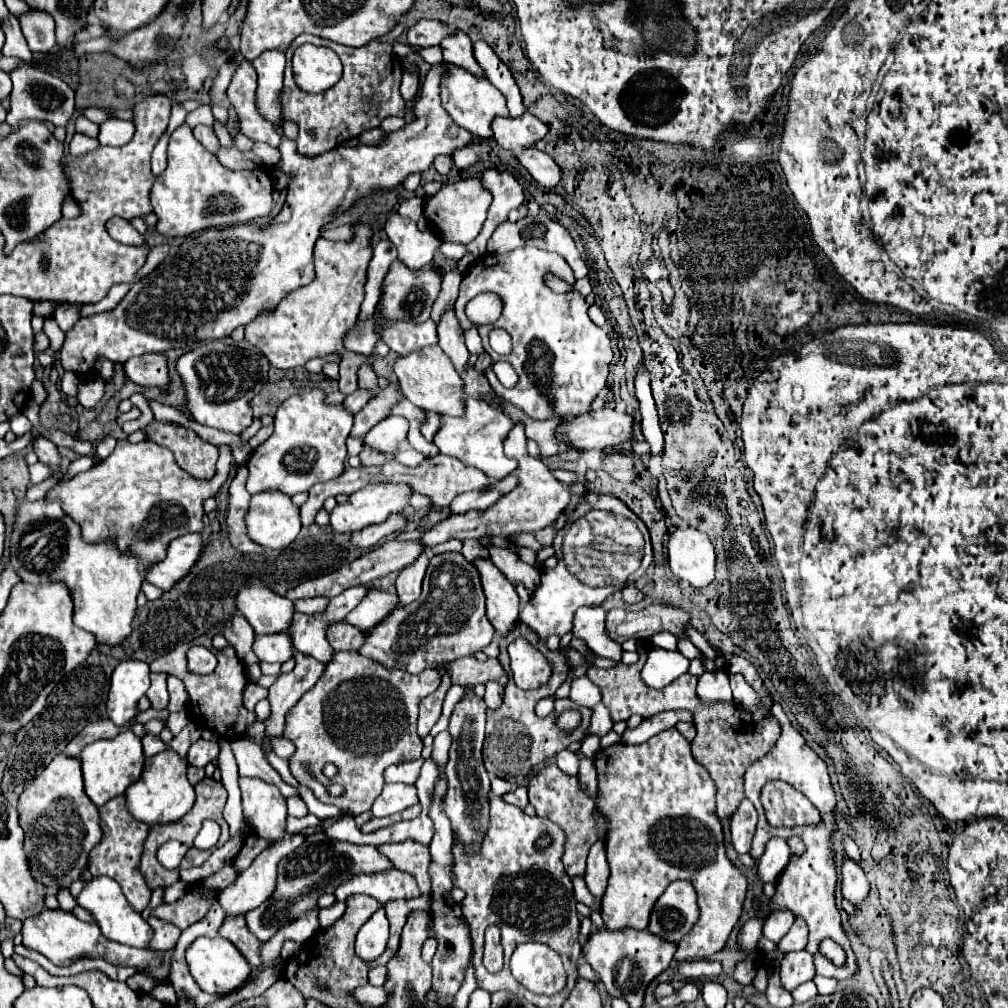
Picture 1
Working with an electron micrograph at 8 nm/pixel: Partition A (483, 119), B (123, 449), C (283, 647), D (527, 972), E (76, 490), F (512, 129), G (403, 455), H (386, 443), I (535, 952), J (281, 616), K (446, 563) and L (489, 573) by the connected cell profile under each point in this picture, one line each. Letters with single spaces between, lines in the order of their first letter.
A
B E
C
D I
F
G
H
J
K
L

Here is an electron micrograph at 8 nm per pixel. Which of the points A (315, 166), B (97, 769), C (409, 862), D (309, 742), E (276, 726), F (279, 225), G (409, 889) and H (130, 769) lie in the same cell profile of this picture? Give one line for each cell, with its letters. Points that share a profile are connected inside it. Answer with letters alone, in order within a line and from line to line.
A F
B H
C
D
E
G

